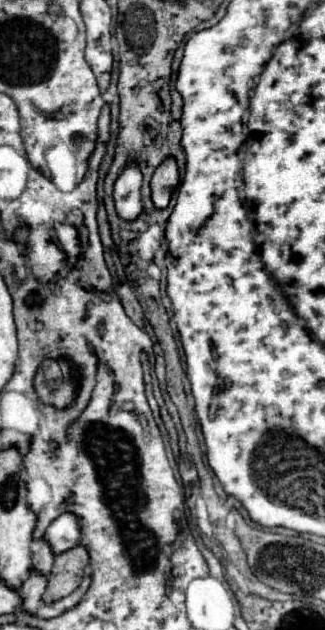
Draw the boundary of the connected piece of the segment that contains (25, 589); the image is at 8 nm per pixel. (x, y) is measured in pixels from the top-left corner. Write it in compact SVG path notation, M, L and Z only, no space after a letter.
M36 570L30 572L30 578L24 582L20 594L22 594L22 610L26 614L36 614L36 608L40 606L42 602L42 594L44 594L44 588L46 588L46 576L38 574Z

